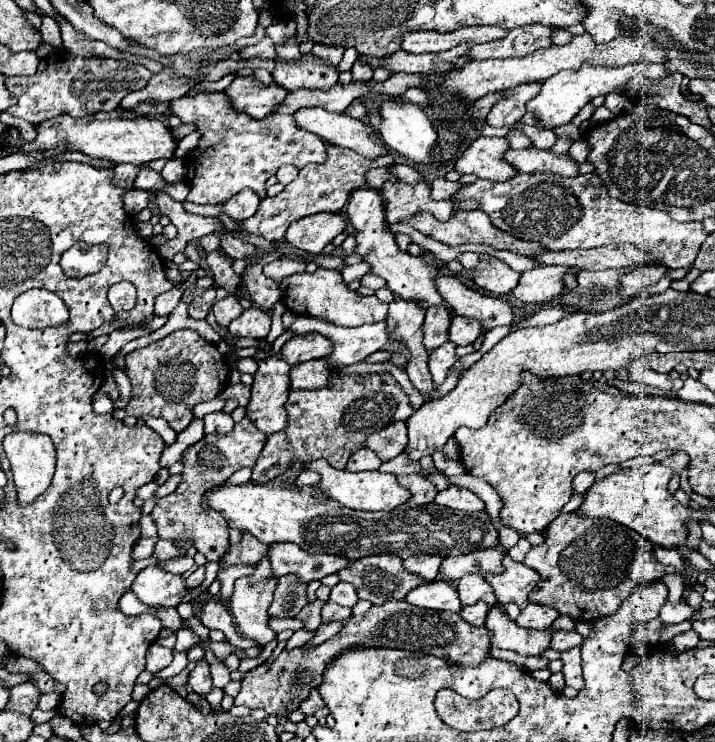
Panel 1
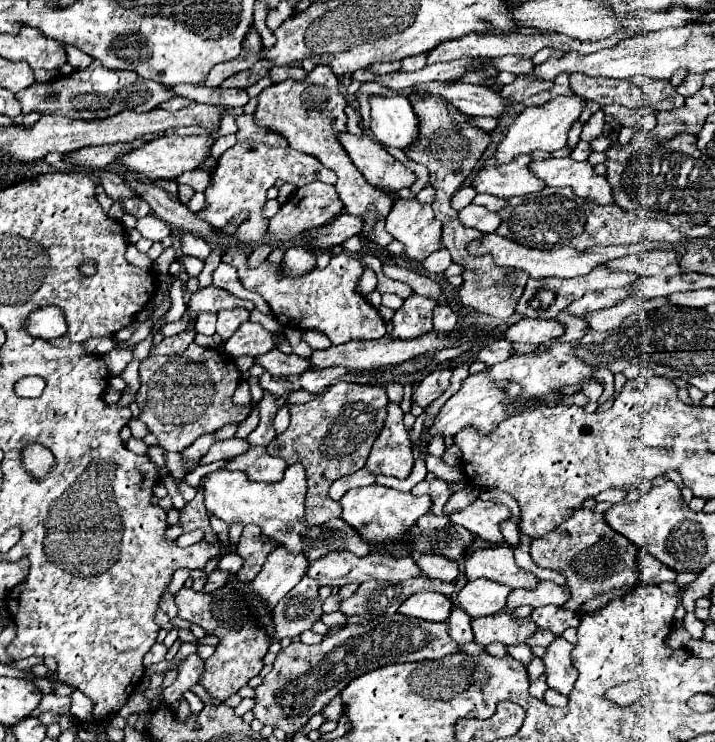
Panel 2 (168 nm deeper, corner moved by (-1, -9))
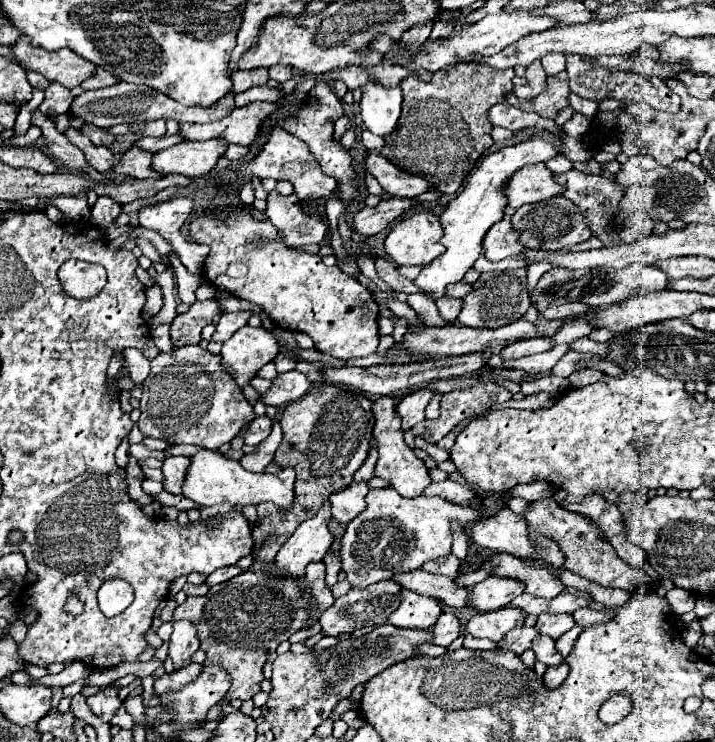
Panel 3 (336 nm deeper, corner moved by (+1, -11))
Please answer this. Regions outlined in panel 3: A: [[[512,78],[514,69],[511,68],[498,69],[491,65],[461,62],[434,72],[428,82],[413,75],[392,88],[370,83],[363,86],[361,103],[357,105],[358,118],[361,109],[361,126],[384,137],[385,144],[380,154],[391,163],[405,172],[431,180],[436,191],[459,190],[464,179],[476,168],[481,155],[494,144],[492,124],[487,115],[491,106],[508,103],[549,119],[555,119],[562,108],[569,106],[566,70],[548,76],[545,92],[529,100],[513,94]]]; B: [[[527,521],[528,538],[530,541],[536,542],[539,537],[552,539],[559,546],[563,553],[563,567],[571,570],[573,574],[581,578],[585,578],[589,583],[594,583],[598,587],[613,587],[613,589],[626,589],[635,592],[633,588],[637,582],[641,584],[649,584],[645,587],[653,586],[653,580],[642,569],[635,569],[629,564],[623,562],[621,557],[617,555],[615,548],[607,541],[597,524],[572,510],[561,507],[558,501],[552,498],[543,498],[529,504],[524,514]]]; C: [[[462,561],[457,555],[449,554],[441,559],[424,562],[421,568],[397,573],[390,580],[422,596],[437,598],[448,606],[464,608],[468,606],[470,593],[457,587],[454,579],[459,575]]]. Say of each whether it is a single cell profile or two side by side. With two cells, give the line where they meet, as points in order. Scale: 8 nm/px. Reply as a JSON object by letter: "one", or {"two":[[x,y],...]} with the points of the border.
{"A":{"two":[[400,86],[403,102],[399,120],[395,129],[384,137]]},"B":"one","C":{"two":[[421,567],[427,571],[441,573],[453,579]]}}

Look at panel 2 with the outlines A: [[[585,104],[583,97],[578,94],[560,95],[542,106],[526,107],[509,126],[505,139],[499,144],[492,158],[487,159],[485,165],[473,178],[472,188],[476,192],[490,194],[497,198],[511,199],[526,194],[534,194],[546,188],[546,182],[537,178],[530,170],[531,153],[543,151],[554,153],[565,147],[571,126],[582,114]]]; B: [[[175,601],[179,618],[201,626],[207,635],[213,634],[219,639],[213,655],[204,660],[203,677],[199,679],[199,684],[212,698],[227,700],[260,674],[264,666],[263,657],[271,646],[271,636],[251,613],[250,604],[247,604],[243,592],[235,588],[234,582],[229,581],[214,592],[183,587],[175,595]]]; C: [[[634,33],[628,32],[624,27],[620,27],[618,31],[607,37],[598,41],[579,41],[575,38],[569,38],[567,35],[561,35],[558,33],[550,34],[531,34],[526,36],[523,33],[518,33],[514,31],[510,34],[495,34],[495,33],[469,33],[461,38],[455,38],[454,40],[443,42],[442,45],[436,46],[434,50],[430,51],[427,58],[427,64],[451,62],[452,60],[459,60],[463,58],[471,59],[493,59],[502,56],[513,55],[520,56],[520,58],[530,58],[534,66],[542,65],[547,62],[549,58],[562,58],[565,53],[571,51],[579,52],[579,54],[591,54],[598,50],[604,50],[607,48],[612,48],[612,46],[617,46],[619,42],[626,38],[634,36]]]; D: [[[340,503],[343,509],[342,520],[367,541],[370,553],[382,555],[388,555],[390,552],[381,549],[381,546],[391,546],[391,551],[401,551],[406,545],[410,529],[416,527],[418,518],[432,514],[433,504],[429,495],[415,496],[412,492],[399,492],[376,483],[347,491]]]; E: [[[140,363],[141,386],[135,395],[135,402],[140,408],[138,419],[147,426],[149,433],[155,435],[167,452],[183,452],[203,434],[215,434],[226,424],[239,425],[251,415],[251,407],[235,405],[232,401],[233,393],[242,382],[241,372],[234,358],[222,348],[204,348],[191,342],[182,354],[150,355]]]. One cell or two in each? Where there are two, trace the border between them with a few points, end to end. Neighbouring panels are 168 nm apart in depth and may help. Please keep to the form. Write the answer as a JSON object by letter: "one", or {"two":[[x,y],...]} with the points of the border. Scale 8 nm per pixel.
{"A":{"two":[[529,155],[517,155],[504,164],[497,164],[493,157]]},"B":"one","C":{"two":[[565,52],[562,49],[546,46],[542,47],[532,59]]},"D":"one","E":"one"}

